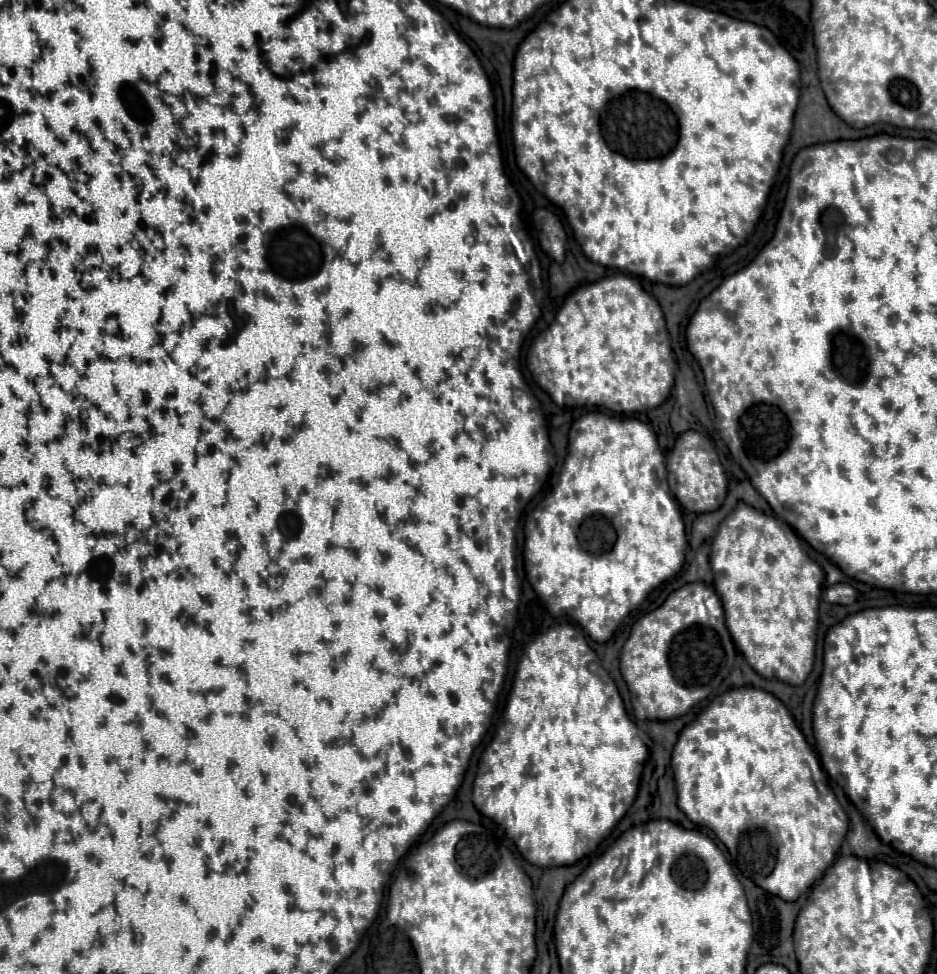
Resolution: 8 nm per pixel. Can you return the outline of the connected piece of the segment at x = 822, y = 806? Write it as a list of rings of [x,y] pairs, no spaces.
[[[735,687],[717,697],[679,733],[671,755],[679,809],[719,837],[745,877],[785,901],[795,901],[823,877],[849,829],[848,816],[829,787],[820,760],[810,751],[814,750],[775,695],[757,687]]]

